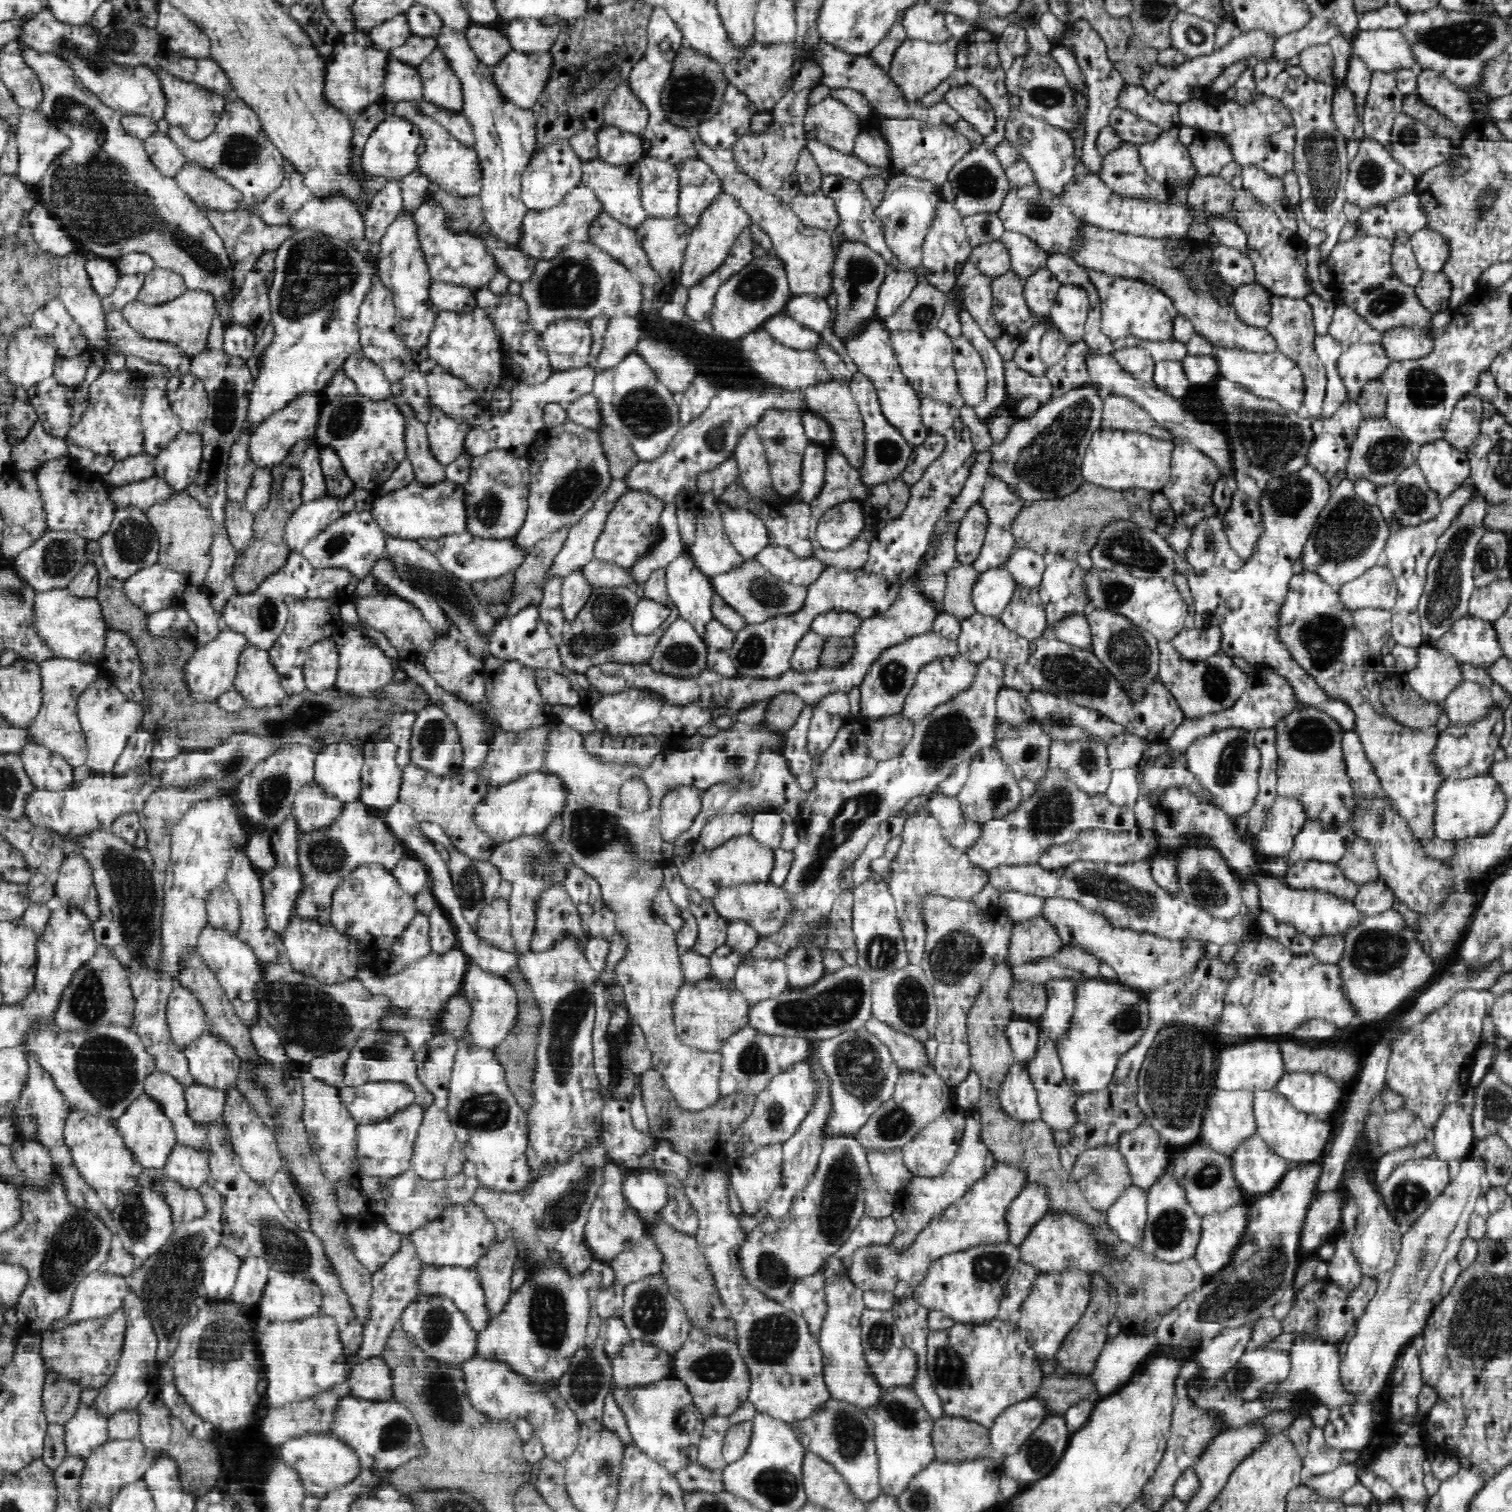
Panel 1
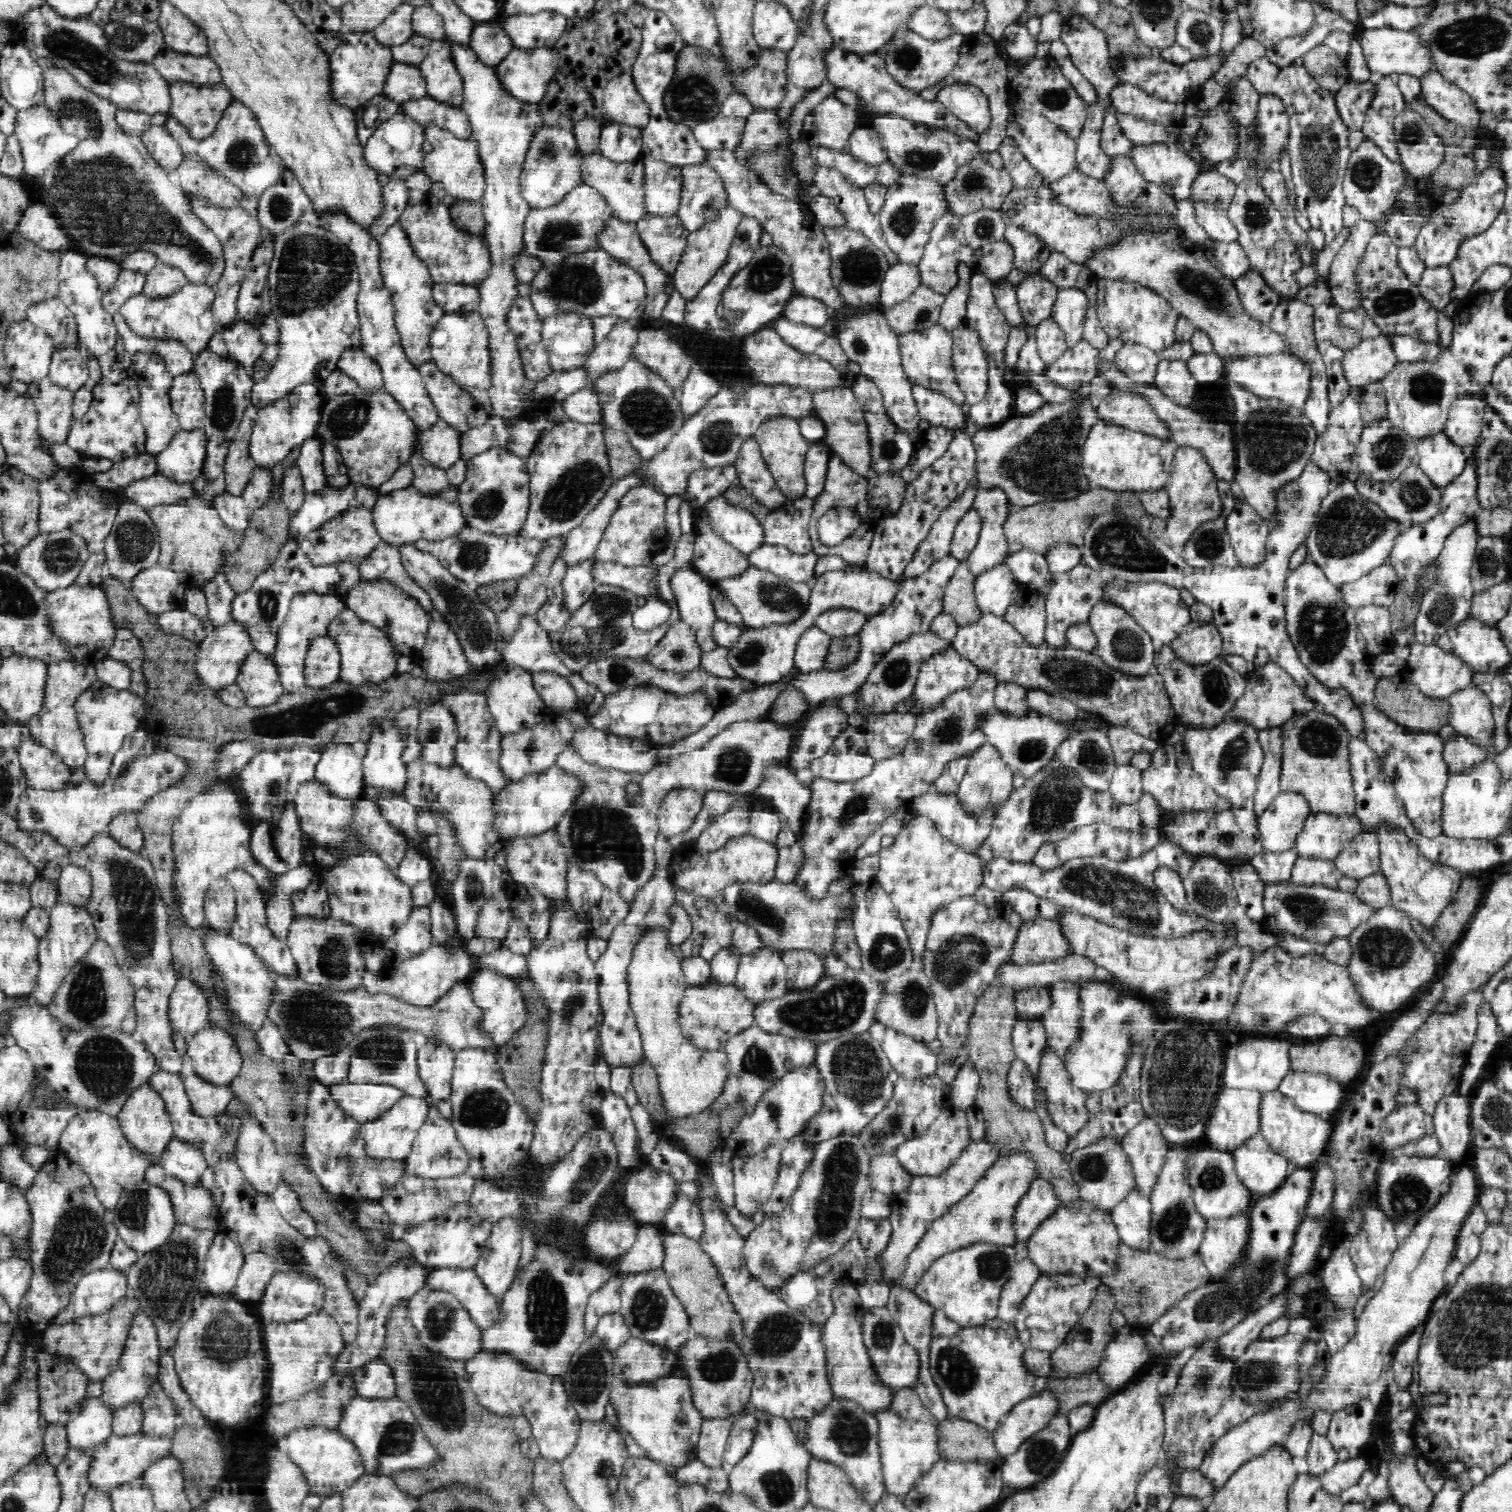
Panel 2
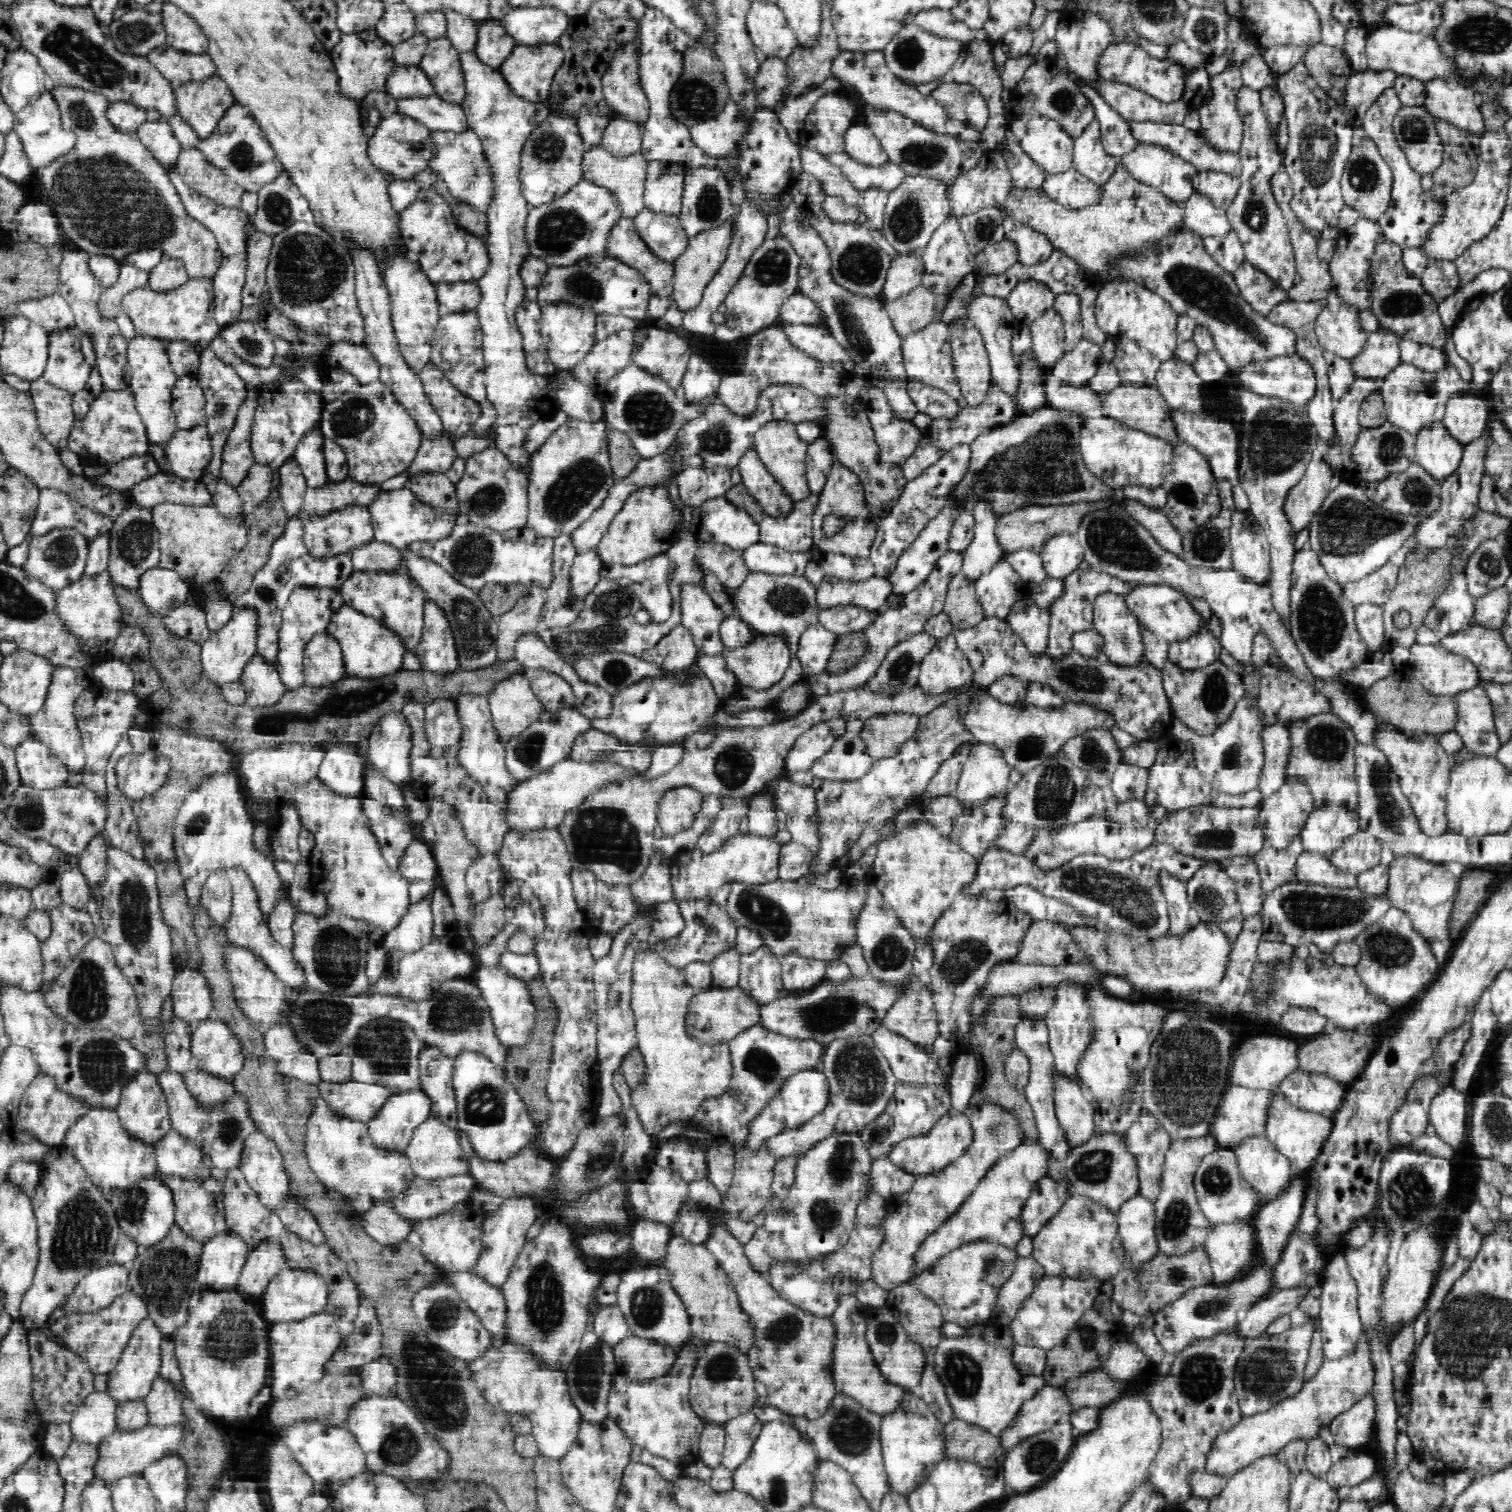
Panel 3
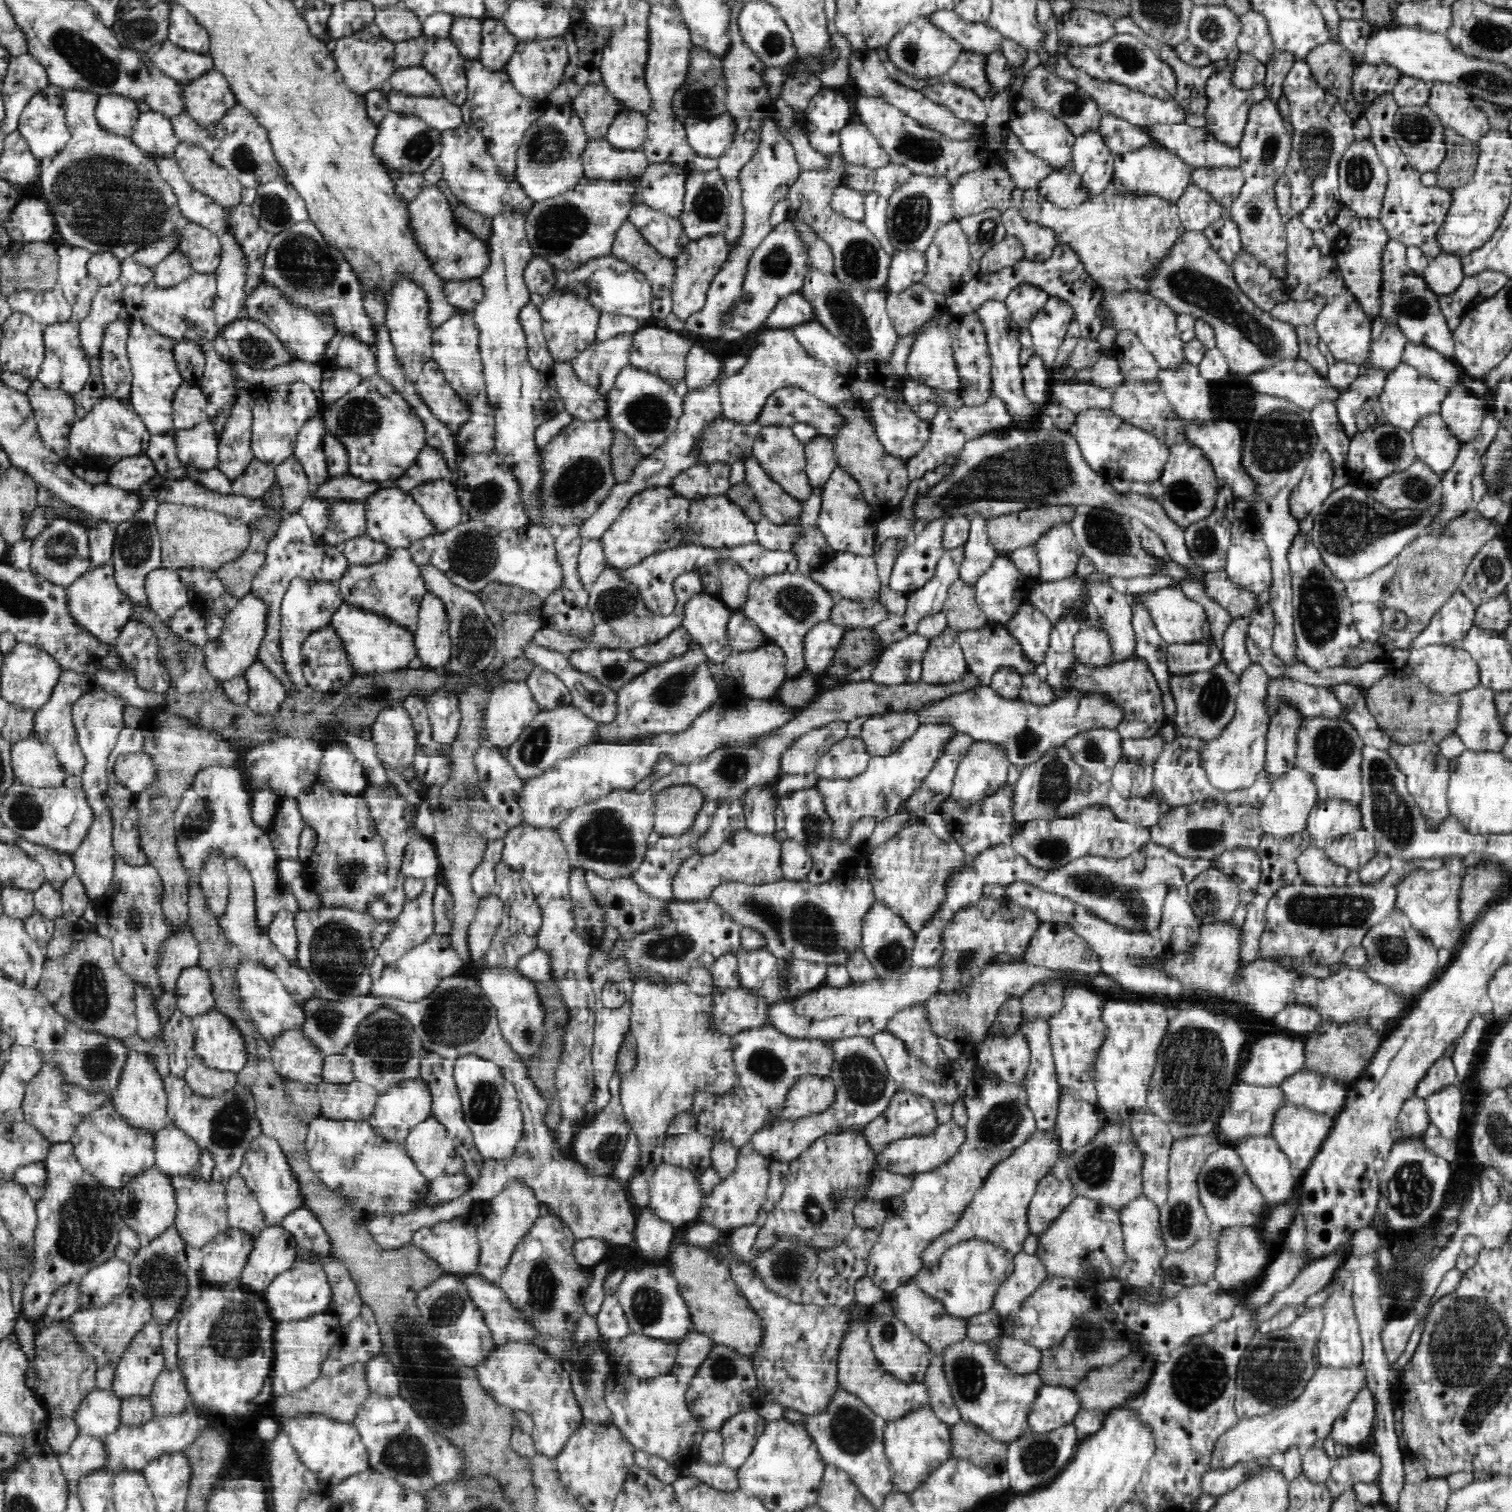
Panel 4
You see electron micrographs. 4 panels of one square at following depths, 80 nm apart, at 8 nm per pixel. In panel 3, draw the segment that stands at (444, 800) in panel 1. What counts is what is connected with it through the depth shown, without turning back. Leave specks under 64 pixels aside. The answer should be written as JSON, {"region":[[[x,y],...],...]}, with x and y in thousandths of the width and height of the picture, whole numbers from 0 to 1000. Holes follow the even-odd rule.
{"region":[[[298,494],[294,501],[290,501],[284,499],[274,501],[271,505],[271,512],[271,512],[271,520],[274,524],[272,525],[274,529],[276,530],[293,530],[300,534],[300,540],[302,541],[304,546],[306,548],[308,556],[315,562],[317,567],[323,567],[323,565],[329,565],[333,558],[333,553],[336,550],[335,546],[333,543],[333,534],[331,534],[329,531],[326,531],[323,528],[320,521],[317,517],[315,517],[310,511],[308,508],[302,503],[302,494]]]}

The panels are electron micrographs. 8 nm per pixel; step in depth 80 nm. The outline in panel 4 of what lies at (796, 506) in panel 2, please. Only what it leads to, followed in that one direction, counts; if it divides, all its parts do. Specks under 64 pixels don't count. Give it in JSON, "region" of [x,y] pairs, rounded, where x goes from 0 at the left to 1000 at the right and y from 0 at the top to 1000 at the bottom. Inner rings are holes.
{"region":[[[538,323],[536,328],[529,332],[528,341],[524,346],[513,347],[508,342],[500,346],[501,358],[509,363],[524,365],[525,361],[540,348],[543,335],[543,323]]]}

